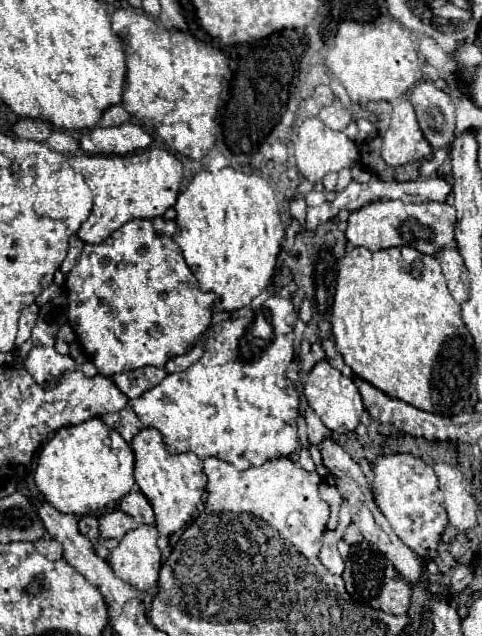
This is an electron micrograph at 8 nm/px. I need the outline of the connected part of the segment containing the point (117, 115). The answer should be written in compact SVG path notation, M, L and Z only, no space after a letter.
M111 105L103 111L101 119L99 119L99 125L101 127L111 127L111 125L121 125L129 119L129 113L123 109L123 105Z

